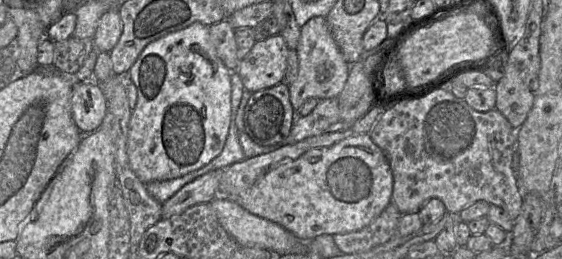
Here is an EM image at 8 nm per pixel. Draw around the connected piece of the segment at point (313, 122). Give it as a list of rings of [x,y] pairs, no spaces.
[[[338,98],[319,100],[313,111],[292,125],[282,145],[290,145],[317,136],[332,124],[340,121]]]

